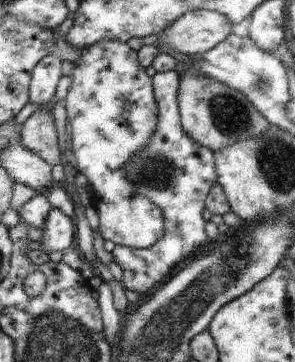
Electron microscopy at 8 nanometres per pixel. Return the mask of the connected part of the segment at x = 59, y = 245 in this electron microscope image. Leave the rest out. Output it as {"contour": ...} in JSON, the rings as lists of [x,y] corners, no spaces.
{"contour":[[[52,208],[43,227],[44,239],[34,247],[40,248],[45,253],[51,251],[64,251],[75,245],[76,226],[72,220],[58,208]]]}

